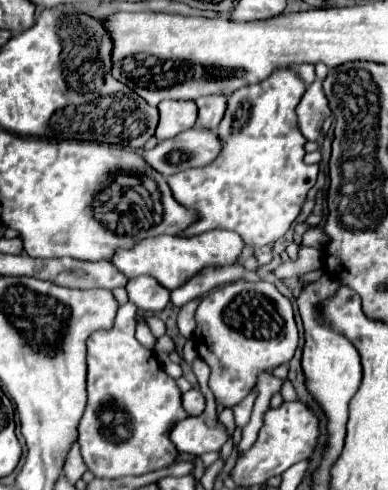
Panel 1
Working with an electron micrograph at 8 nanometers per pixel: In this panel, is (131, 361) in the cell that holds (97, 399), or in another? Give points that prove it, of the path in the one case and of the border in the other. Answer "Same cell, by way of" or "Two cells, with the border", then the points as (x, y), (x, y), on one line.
Same cell, by way of (101, 382)

